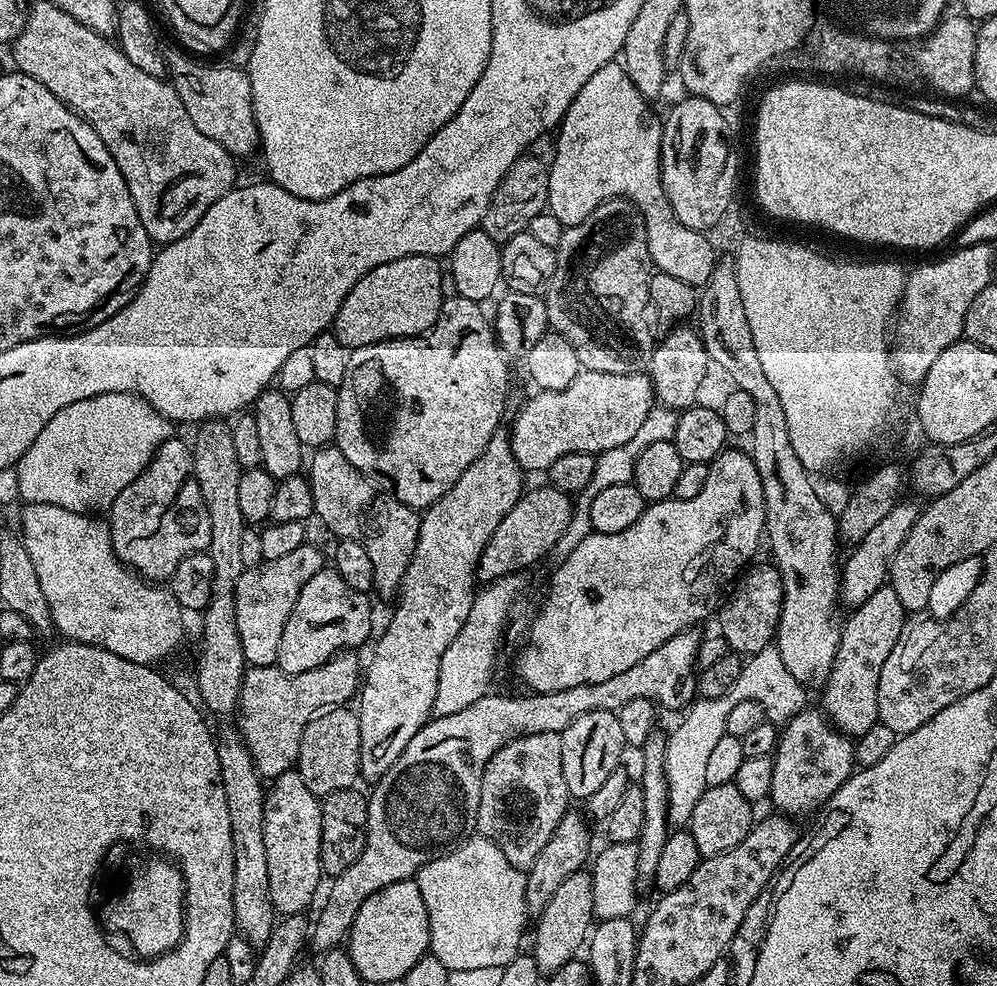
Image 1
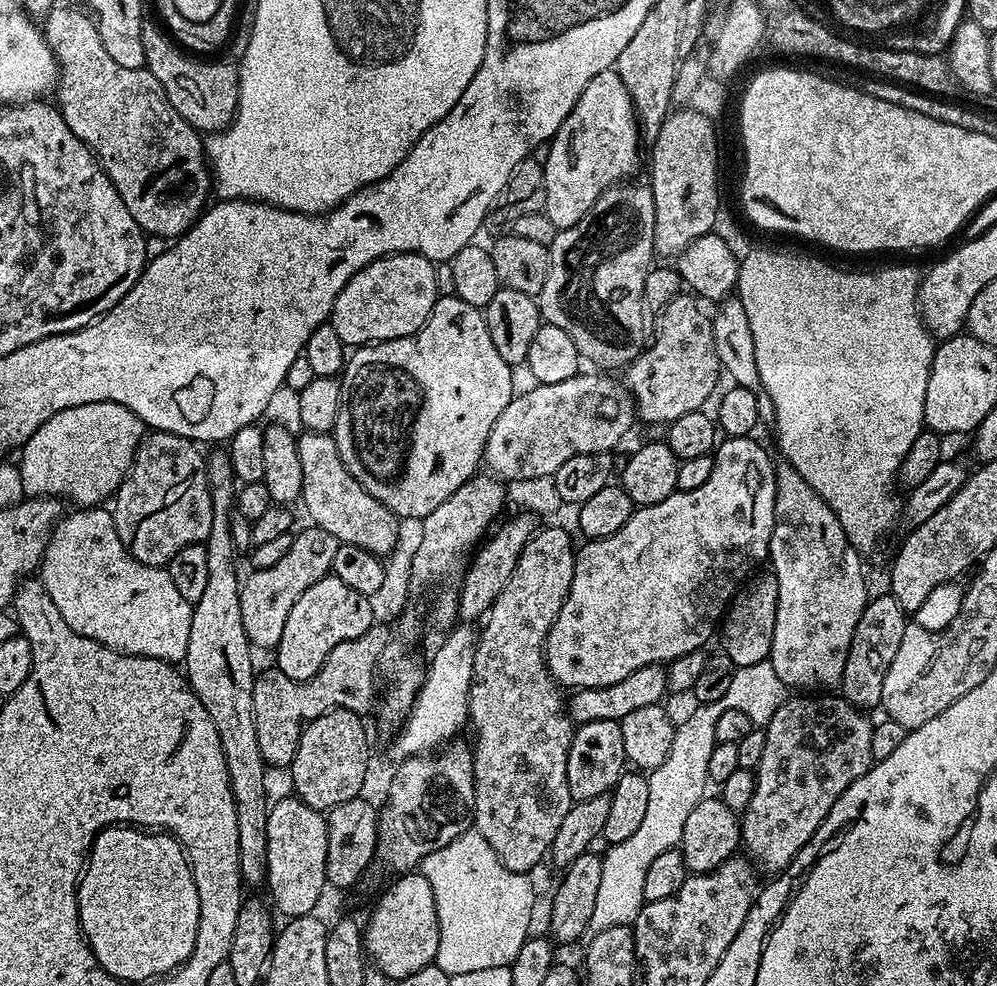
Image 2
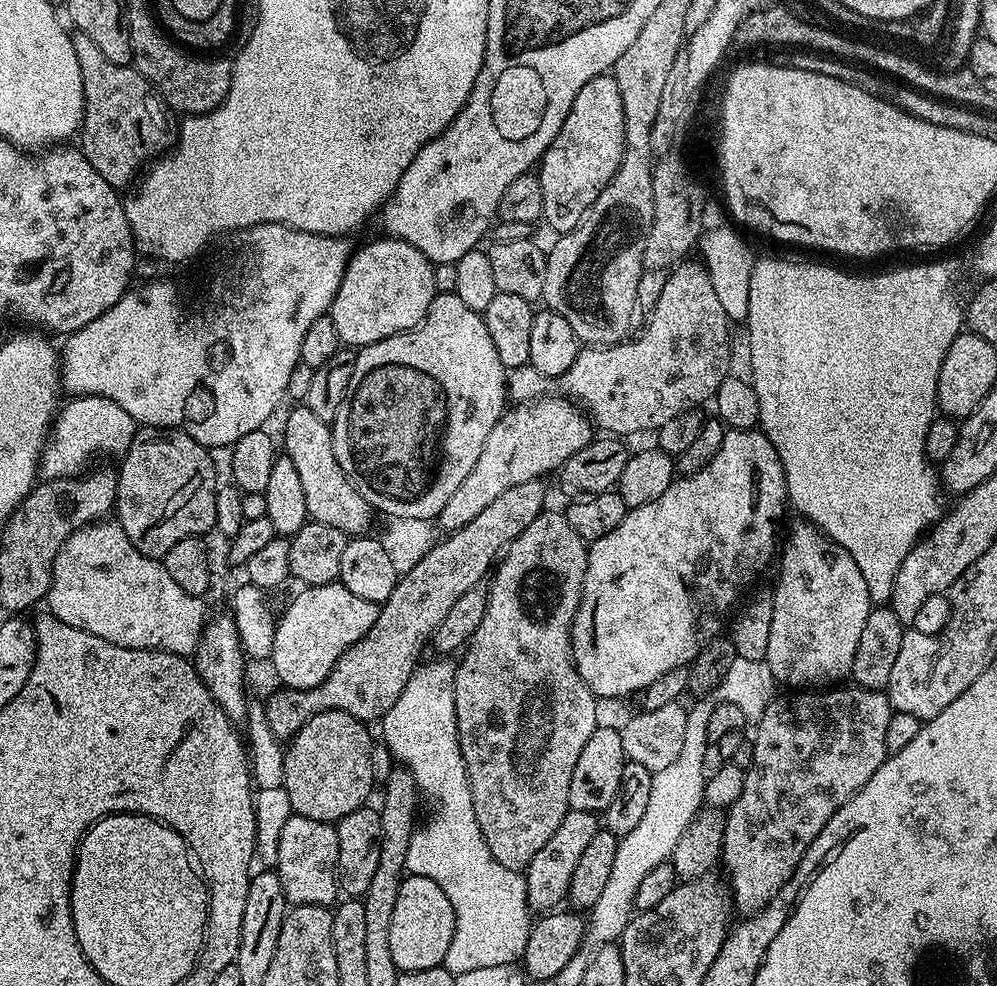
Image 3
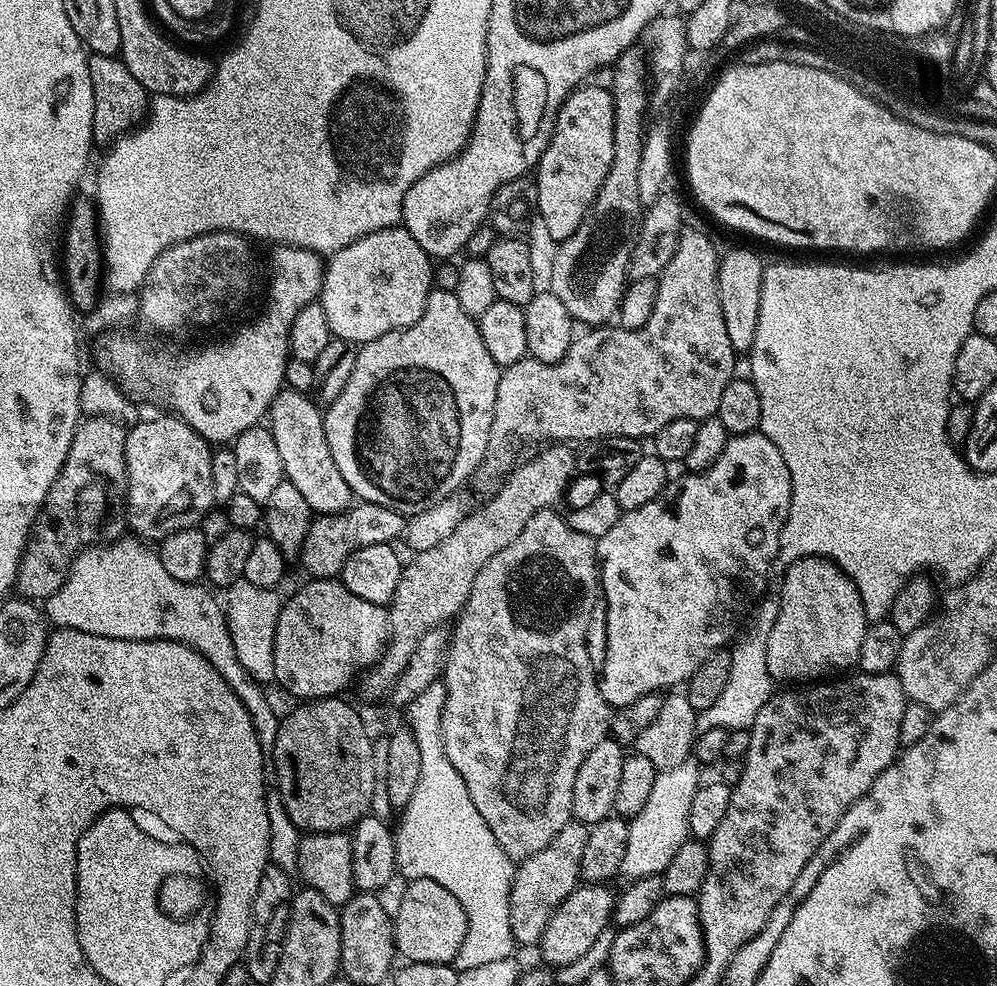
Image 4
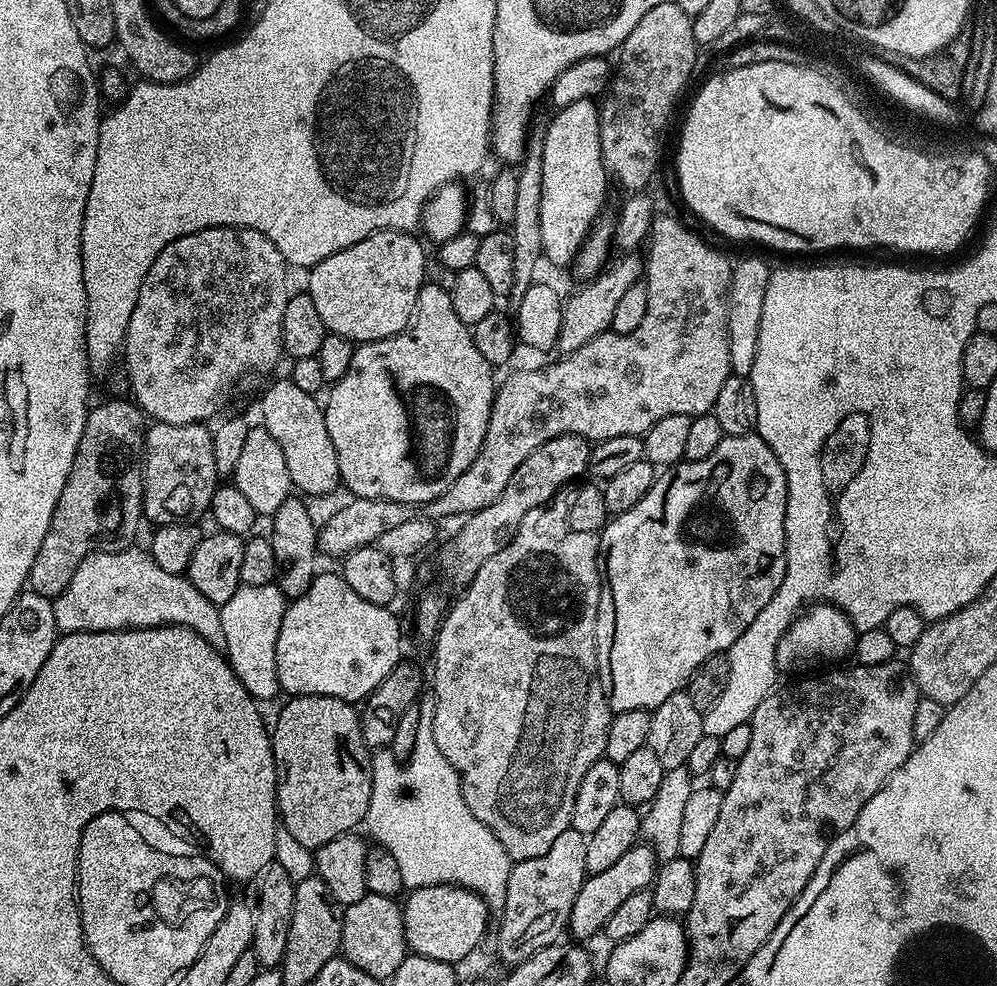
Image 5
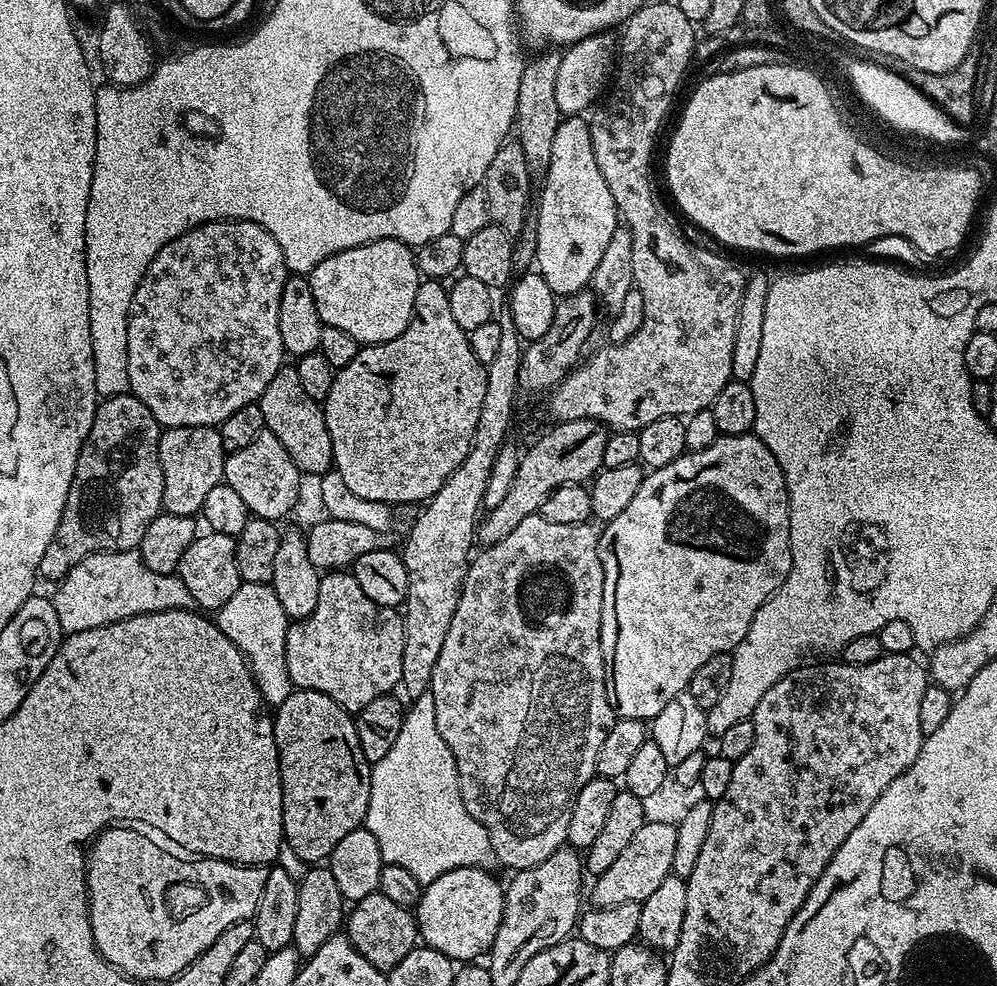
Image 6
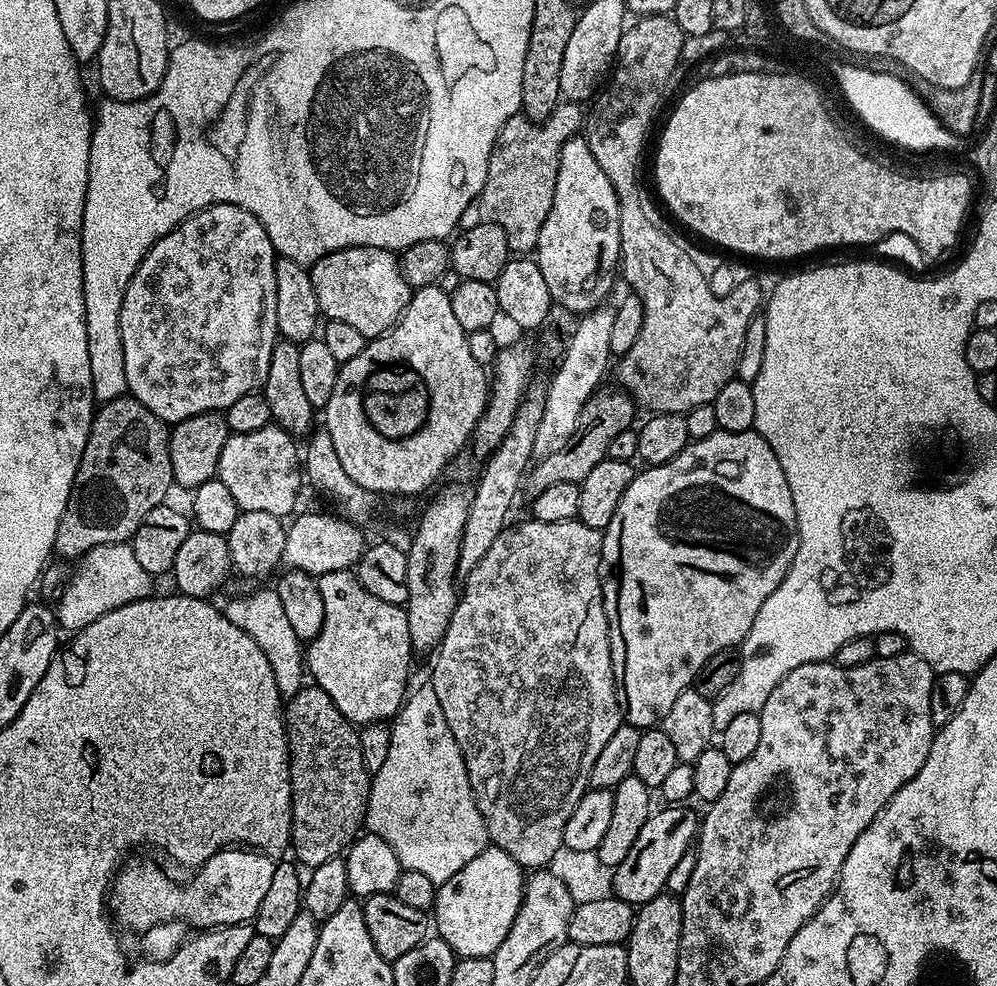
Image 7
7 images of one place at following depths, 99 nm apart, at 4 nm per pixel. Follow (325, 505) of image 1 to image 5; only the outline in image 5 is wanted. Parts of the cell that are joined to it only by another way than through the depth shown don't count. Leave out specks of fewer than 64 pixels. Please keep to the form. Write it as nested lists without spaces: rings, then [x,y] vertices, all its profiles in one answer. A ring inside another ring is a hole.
[[[290,378],[276,380],[264,392],[260,400],[262,426],[282,446],[286,466],[290,469],[293,489],[297,493],[328,495],[341,487],[338,470],[338,454],[334,454],[334,442],[330,442],[330,430],[326,430],[326,418],[321,401],[294,386]]]

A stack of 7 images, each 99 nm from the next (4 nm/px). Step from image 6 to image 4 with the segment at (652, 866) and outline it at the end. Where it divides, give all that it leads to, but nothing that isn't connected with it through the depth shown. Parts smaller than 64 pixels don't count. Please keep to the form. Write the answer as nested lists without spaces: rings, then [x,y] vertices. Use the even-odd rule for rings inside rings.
[[[581,883],[568,895],[566,902],[558,906],[554,918],[550,918],[538,945],[540,956],[545,960],[541,961],[549,969],[557,970],[556,968],[568,968],[571,964],[572,967],[579,965],[580,961],[587,957],[590,946],[594,946],[598,934],[602,934],[602,930],[609,927],[617,893],[611,892],[608,887],[607,883]]]

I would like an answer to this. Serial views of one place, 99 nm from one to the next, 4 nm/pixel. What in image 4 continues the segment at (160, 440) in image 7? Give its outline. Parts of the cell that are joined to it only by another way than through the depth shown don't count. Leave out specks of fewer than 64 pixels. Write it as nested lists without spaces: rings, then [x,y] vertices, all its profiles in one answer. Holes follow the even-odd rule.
[[[89,416],[81,419],[76,425],[74,442],[66,454],[64,469],[54,478],[50,490],[44,499],[44,505],[32,523],[32,534],[20,557],[20,570],[16,574],[15,591],[23,599],[43,602],[54,595],[66,582],[72,561],[81,551],[82,543],[87,536],[93,536],[96,542],[119,540],[128,528],[128,471],[126,470],[126,438],[128,428],[111,420],[109,416]]]

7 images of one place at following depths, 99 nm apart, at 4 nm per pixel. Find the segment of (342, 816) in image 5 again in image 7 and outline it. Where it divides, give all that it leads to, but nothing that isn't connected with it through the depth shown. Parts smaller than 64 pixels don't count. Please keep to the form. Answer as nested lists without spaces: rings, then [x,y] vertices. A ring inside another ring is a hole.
[[[305,686],[298,690],[298,694],[291,696],[284,710],[284,729],[288,735],[288,765],[290,766],[290,778],[292,779],[292,843],[290,848],[293,853],[296,851],[295,859],[297,861],[308,863],[310,867],[316,868],[322,862],[337,859],[347,849],[348,845],[356,839],[361,829],[365,827],[368,815],[370,774],[362,762],[362,746],[360,745],[360,733],[357,725],[351,724],[342,714],[342,710],[338,710],[338,706],[334,706],[334,702],[330,698],[330,694],[326,694],[326,690],[315,686]]]

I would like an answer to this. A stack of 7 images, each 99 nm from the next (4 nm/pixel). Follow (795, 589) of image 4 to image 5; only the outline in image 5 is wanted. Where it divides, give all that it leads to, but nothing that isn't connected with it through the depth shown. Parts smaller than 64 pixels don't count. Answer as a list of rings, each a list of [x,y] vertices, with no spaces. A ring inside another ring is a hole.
[[[817,602],[805,607],[804,611],[797,616],[796,621],[788,627],[786,634],[782,634],[782,638],[778,642],[778,650],[776,651],[776,667],[781,673],[800,672],[796,674],[804,674],[809,671],[807,668],[810,667],[811,664],[839,665],[836,664],[839,660],[844,660],[847,656],[849,659],[849,657],[853,655],[857,635],[858,633],[855,626],[850,622],[850,618],[842,609],[827,602]]]

